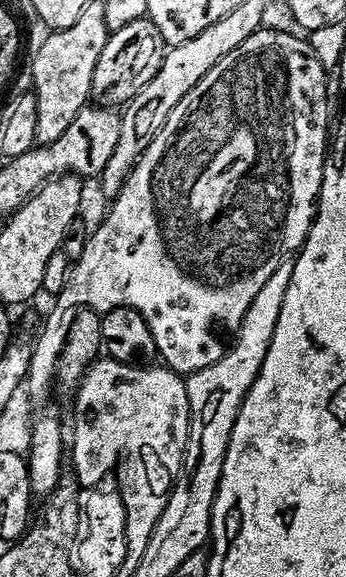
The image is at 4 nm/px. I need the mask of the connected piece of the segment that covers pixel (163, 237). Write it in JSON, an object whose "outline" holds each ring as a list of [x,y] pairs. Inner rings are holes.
{"outline":[[[263,26],[252,33],[236,50],[224,54],[176,106],[172,106],[172,114],[160,126],[156,138],[148,142],[148,150],[140,154],[136,166],[130,171],[130,177],[124,182],[122,189],[109,201],[110,209],[106,217],[98,224],[98,229],[91,231],[86,237],[84,254],[73,261],[72,267],[66,273],[66,281],[61,290],[53,297],[54,305],[50,313],[42,320],[38,328],[38,337],[30,344],[30,361],[28,374],[24,381],[24,392],[30,395],[34,404],[42,404],[50,396],[50,387],[56,384],[56,369],[58,359],[64,350],[64,342],[68,338],[68,326],[72,326],[72,318],[80,308],[91,308],[93,312],[110,312],[114,308],[137,308],[142,305],[142,287],[146,287],[146,308],[144,315],[148,326],[152,330],[152,338],[158,347],[158,356],[163,360],[165,367],[179,374],[189,374],[196,370],[204,370],[204,366],[212,366],[212,362],[220,362],[224,351],[224,343],[218,337],[218,324],[241,325],[248,306],[252,306],[252,298],[260,294],[260,286],[272,278],[272,274],[280,267],[282,261],[301,249],[302,243],[310,233],[310,223],[314,220],[314,213],[318,202],[318,191],[322,189],[322,175],[324,162],[328,151],[328,133],[330,128],[330,100],[326,97],[326,69],[316,58],[309,39],[293,36],[290,32],[277,32],[274,28]]]}

